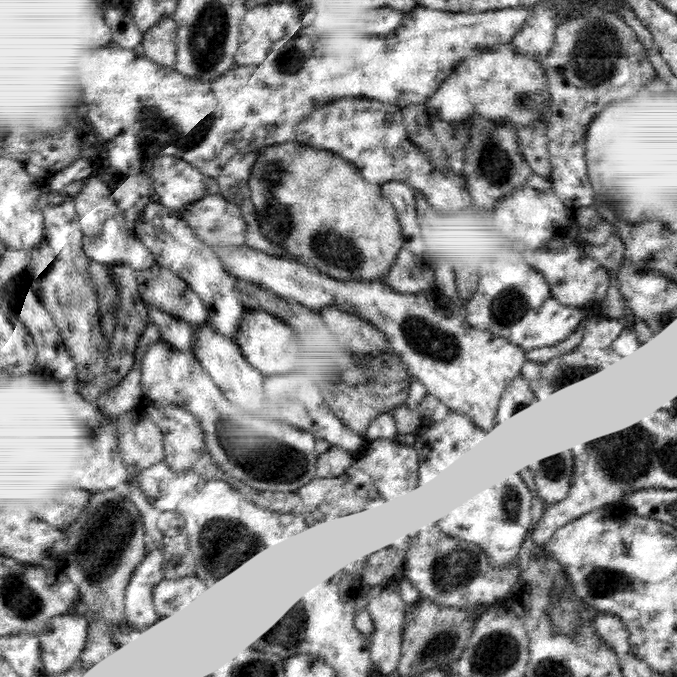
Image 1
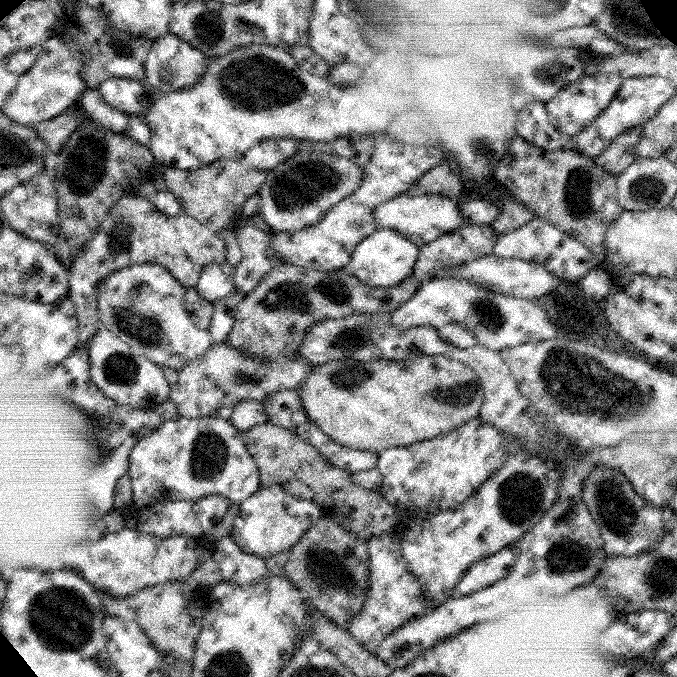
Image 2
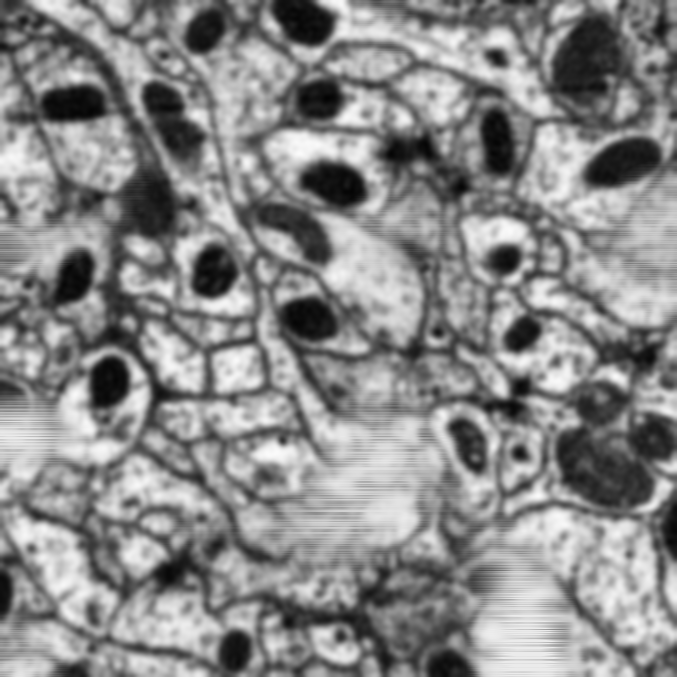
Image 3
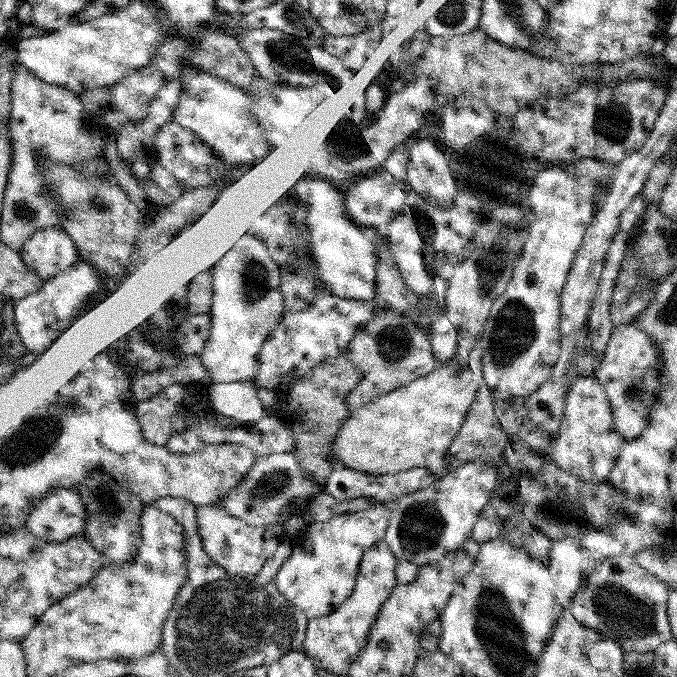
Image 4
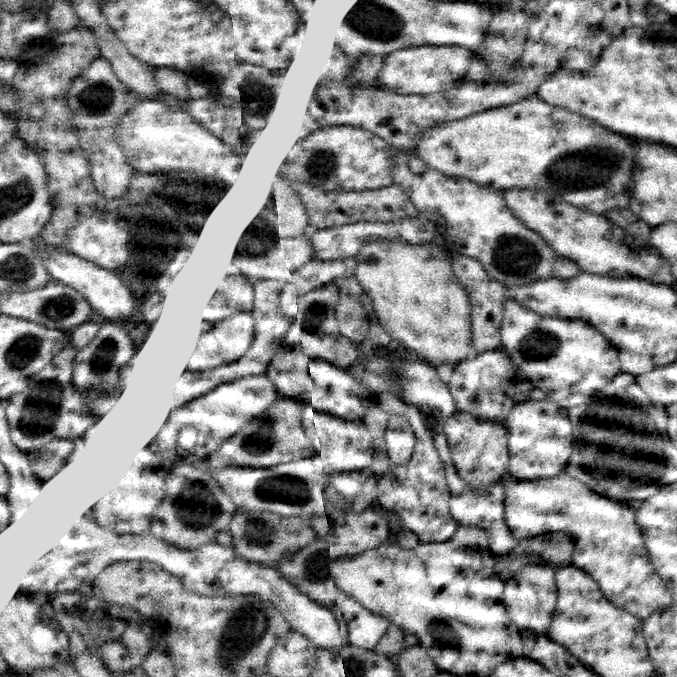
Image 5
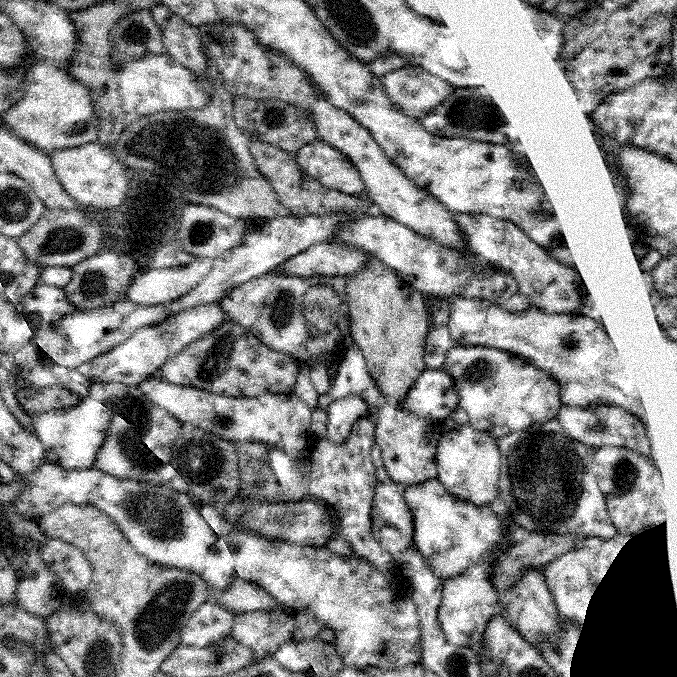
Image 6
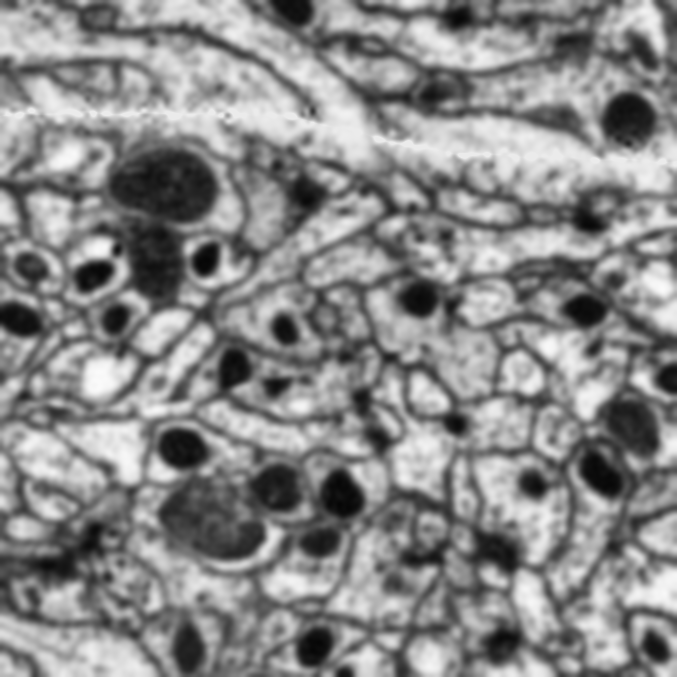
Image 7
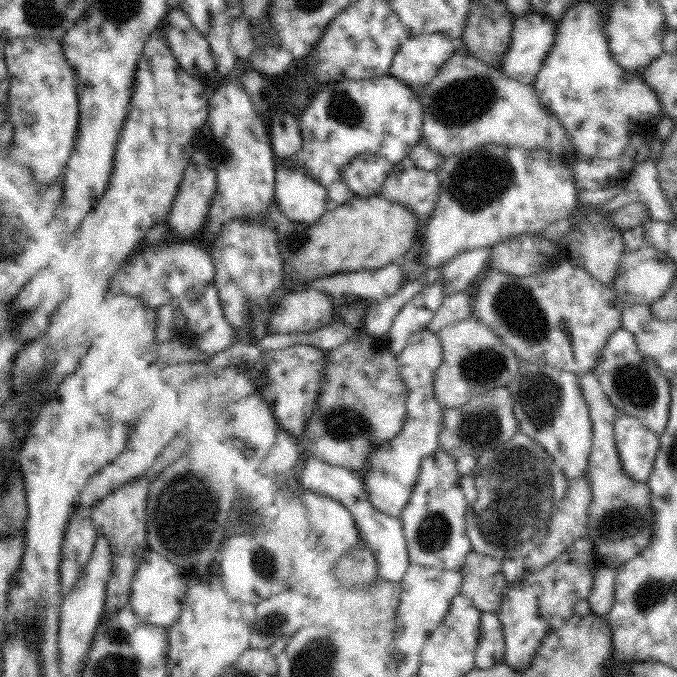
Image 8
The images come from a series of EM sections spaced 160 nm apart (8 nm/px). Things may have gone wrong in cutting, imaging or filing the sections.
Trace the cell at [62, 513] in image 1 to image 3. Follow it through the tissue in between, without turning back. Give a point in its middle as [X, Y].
[61, 494]

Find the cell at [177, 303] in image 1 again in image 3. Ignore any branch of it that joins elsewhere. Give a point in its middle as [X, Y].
[209, 334]

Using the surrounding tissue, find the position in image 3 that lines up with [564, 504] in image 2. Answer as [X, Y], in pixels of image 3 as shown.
[277, 66]

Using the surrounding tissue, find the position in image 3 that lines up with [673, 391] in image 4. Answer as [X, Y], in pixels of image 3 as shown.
[372, 4]

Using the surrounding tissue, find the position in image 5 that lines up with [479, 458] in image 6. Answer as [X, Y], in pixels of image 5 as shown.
[554, 426]

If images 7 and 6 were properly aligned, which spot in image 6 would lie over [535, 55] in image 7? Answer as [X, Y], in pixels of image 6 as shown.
[636, 69]

